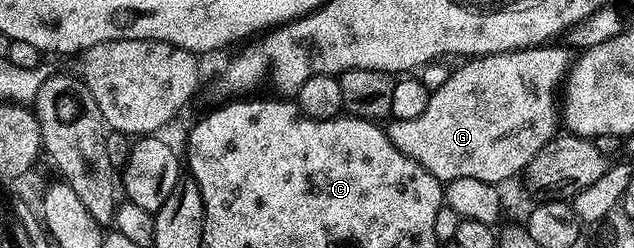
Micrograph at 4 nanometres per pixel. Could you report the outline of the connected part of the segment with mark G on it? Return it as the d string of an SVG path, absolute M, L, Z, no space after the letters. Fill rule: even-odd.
M549 42L534 48L517 48L515 52L499 52L489 56L465 59L461 63L464 64L461 68L453 67L451 69L449 77L446 78L446 82L442 83L442 86L430 92L426 102L426 110L422 110L422 114L418 114L418 118L392 120L387 125L388 137L398 146L398 150L402 150L404 154L422 165L430 174L434 174L434 178L438 181L447 182L449 180L457 180L458 178L478 178L478 182L486 182L487 184L495 184L497 186L503 185L503 180L508 180L511 176L518 175L519 172L521 175L527 169L528 163L534 158L534 154L538 154L538 150L542 150L542 146L546 146L546 142L554 139L558 134L558 129L561 127L562 104L558 97L561 95L562 85L565 83L570 69L573 67L574 56L572 60L571 54L566 49L559 48L558 45L559 43Z

